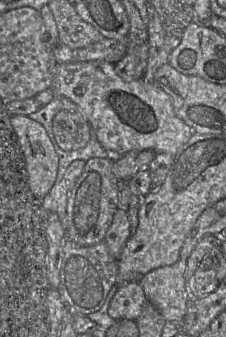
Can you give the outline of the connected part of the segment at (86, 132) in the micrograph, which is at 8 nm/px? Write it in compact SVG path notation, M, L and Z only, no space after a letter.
M61 97L63 108L53 119L53 134L64 151L84 148L93 136L93 130L78 106Z

